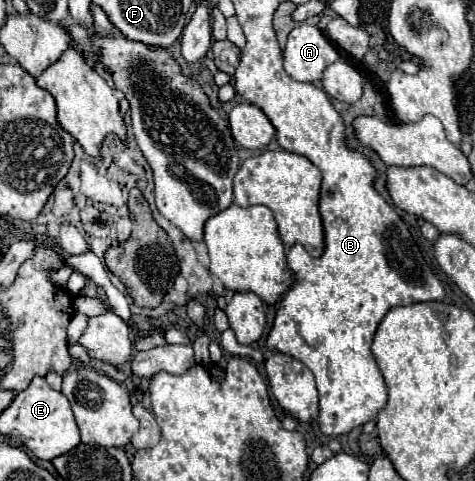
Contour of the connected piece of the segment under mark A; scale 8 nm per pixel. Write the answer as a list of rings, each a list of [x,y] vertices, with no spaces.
[[[299,23],[287,35],[283,57],[289,77],[303,83],[317,83],[323,77],[323,69],[339,59],[339,51],[317,25]]]

